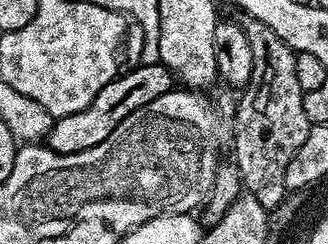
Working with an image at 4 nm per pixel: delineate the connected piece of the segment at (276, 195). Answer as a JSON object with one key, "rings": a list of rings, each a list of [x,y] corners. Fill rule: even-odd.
{"rings":[[[243,16],[241,20],[249,46],[253,49],[253,78],[246,88],[242,89],[239,109],[235,112],[235,157],[233,163],[239,173],[242,187],[261,202],[268,210],[277,207],[286,198],[289,189],[285,186],[285,170],[289,170],[289,162],[293,162],[293,154],[305,142],[311,125],[305,118],[303,91],[297,82],[297,66],[295,53],[265,22],[257,22],[251,16]]]}

